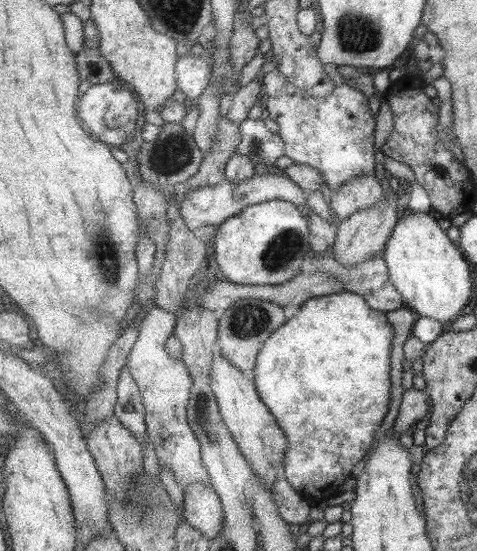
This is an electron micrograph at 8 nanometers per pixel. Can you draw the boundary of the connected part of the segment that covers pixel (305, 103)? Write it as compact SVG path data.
M328 64L326 72L330 74L335 88L330 95L322 98L312 97L312 95L298 89L292 82L288 82L288 79L277 69L260 76L268 95L264 109L265 115L278 124L276 133L282 137L284 144L286 144L284 146L286 154L284 155L289 157L293 163L306 164L317 169L323 174L324 182L334 192L334 190L341 189L353 178L358 178L363 174L376 174L376 164L378 164L376 162L376 138L374 138L376 136L376 117L370 111L368 96L356 88L350 88L338 72L338 66Z

